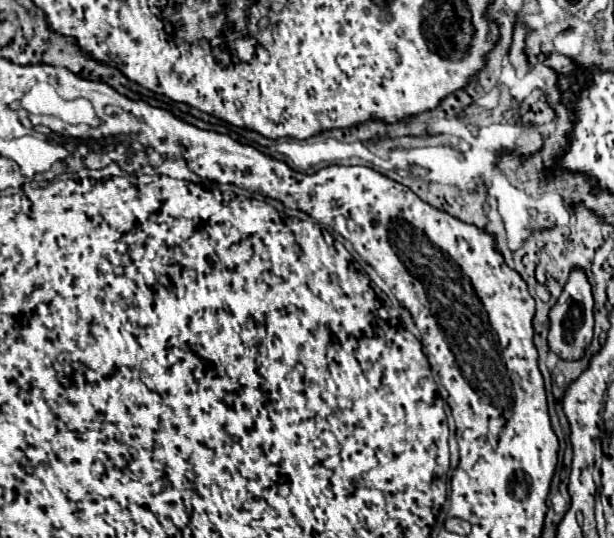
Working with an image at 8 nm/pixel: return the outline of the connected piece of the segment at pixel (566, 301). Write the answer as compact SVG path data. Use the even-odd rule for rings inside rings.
M581 269L571 271L567 285L563 287L561 297L557 299L555 307L549 311L549 335L547 345L549 351L555 353L563 361L577 361L585 355L585 347L593 339L593 295L591 285Z

